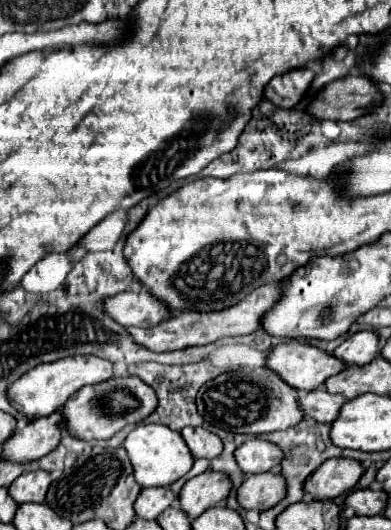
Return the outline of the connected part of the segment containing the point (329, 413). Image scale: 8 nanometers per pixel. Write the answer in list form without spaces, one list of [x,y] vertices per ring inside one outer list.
[[[326,389],[300,393],[300,407],[308,417],[314,417],[320,423],[332,423],[340,413],[340,405],[344,403],[346,403],[344,395],[328,393]]]

